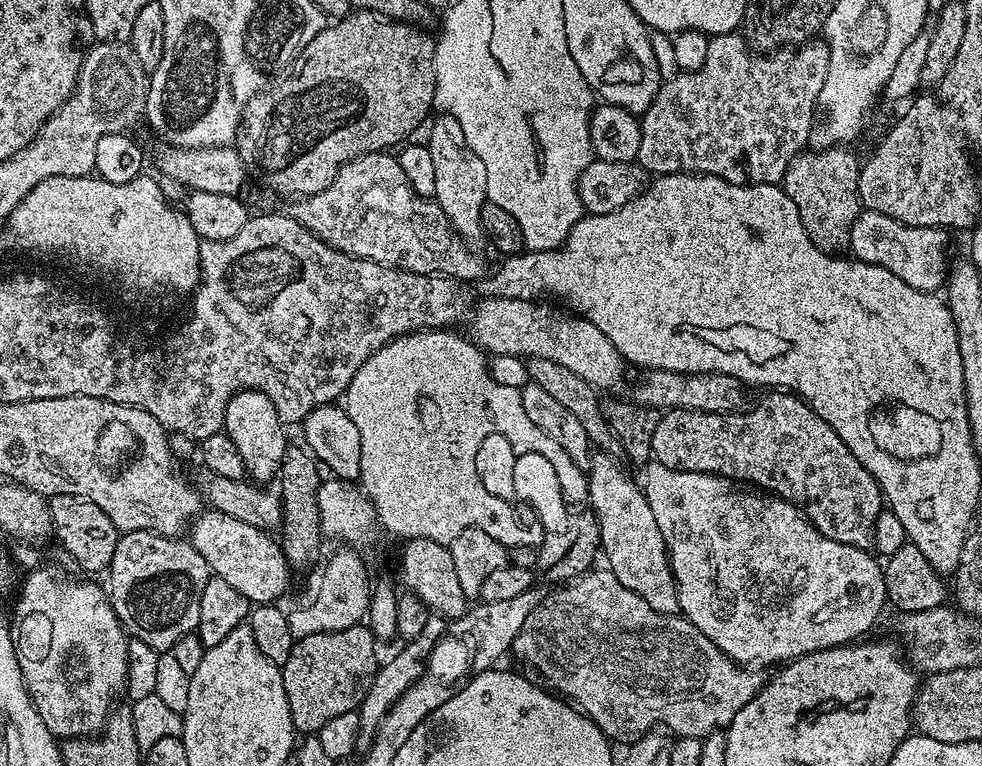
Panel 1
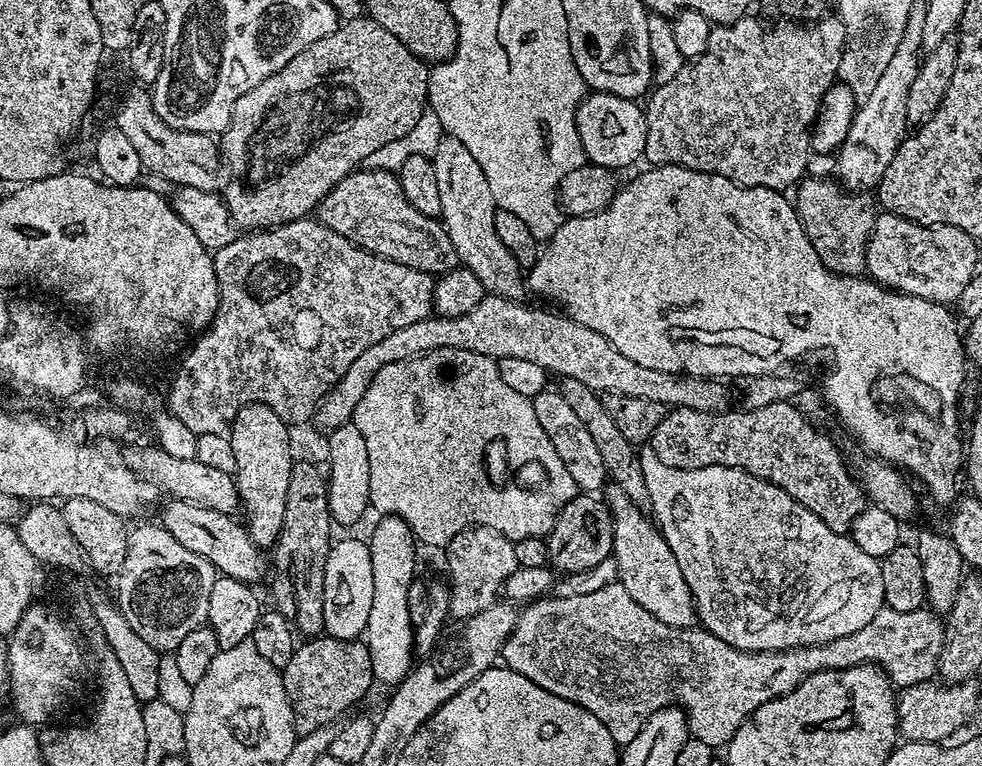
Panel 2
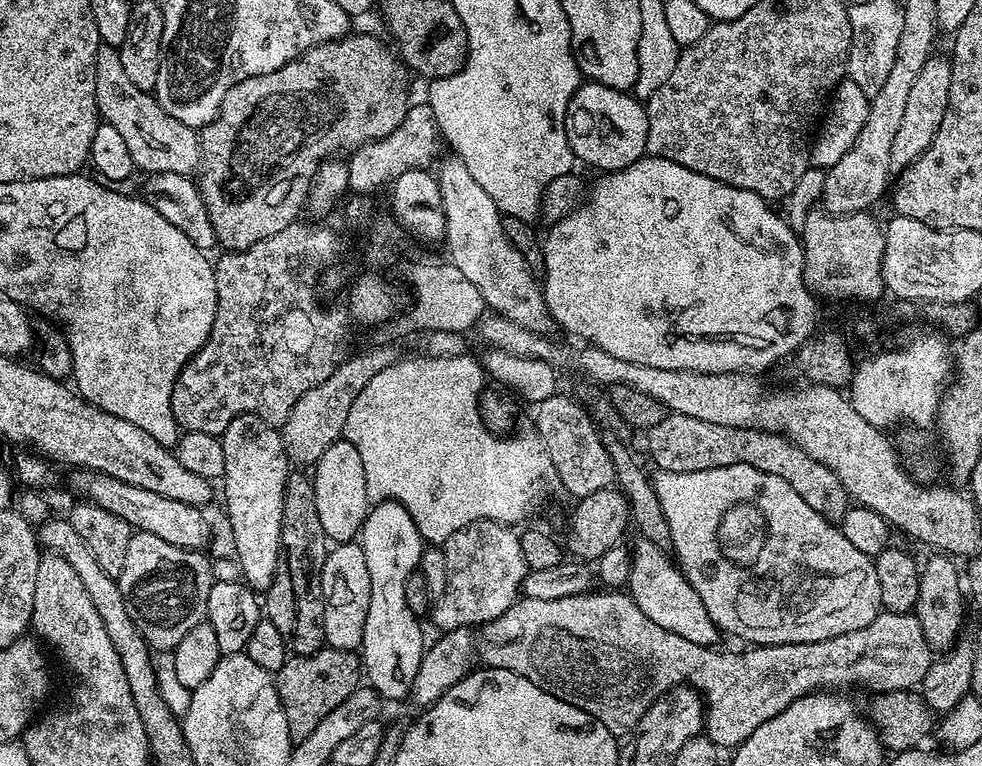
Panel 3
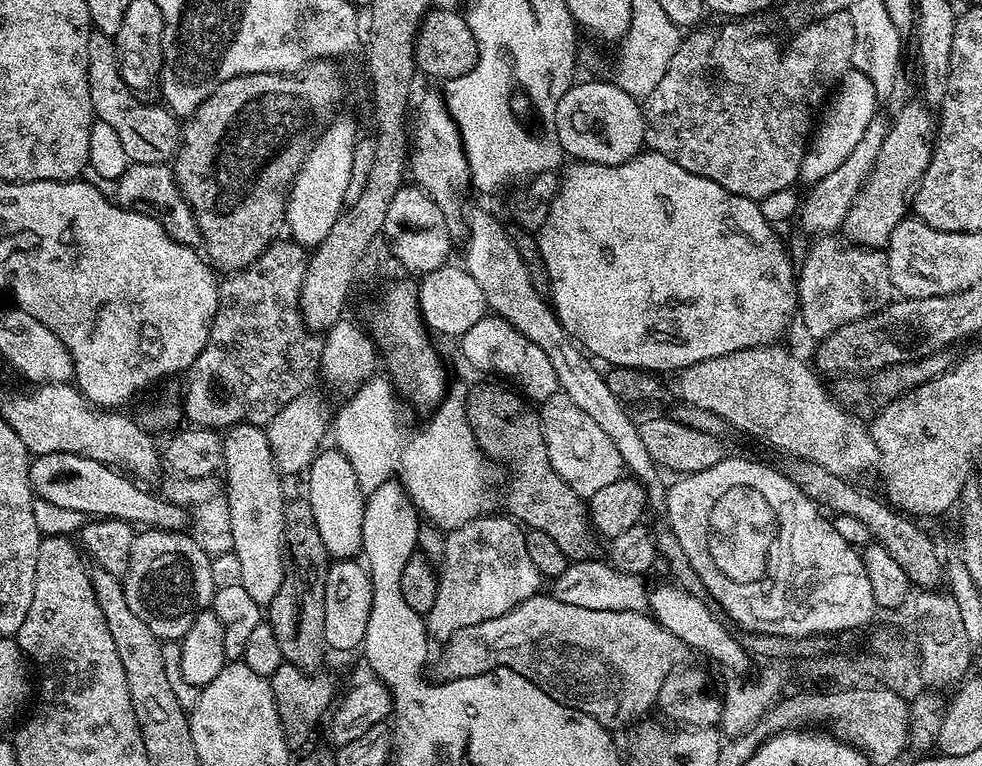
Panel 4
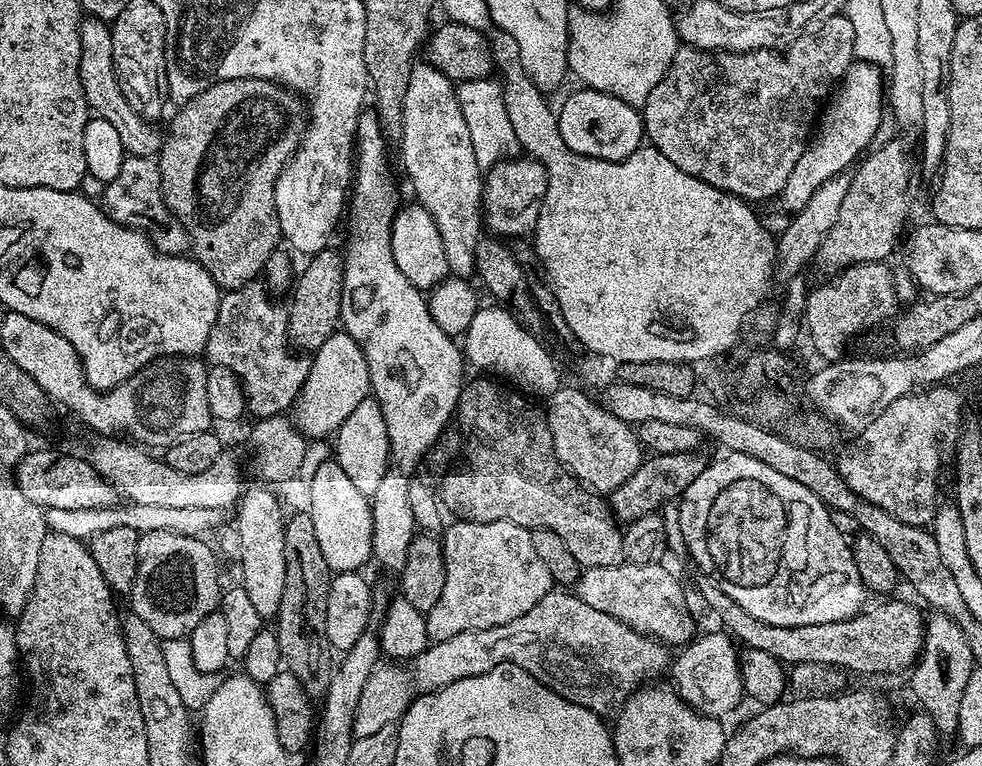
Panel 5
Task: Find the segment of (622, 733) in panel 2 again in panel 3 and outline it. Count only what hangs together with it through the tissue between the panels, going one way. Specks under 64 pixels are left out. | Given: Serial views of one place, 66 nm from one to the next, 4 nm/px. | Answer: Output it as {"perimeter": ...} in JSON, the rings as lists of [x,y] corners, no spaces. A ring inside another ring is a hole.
{"perimeter":[[[590,590],[583,595],[557,598],[554,601],[543,601],[542,598],[517,599],[516,603],[510,606],[510,610],[506,610],[506,614],[502,614],[497,620],[491,620],[490,623],[483,625],[484,640],[482,636],[478,648],[482,653],[482,660],[484,656],[483,663],[487,667],[514,670],[514,674],[522,674],[522,678],[530,678],[530,682],[534,682],[534,686],[546,690],[546,694],[554,694],[554,698],[558,698],[562,702],[570,702],[570,706],[578,706],[578,710],[586,710],[586,714],[590,714],[598,722],[602,722],[602,726],[606,726],[606,730],[610,730],[613,736],[617,738],[623,738],[624,735],[627,737],[629,734],[635,733],[642,714],[646,714],[646,710],[650,710],[650,706],[662,694],[666,694],[677,686],[687,686],[695,688],[697,692],[703,695],[706,705],[704,732],[708,739],[716,745],[717,749],[724,750],[724,748],[728,748],[727,750],[735,750],[739,748],[740,743],[746,738],[750,738],[750,734],[754,734],[754,730],[758,730],[758,726],[762,726],[762,722],[774,718],[779,712],[786,710],[786,706],[790,706],[795,700],[807,696],[810,692],[848,690],[851,684],[865,684],[866,687],[873,688],[871,691],[876,694],[881,692],[907,692],[920,685],[922,678],[926,678],[926,670],[930,670],[934,659],[934,650],[926,642],[926,634],[922,634],[922,626],[912,612],[885,612],[882,610],[876,615],[874,622],[870,622],[870,626],[862,626],[862,630],[850,630],[846,634],[838,634],[834,638],[822,642],[762,644],[745,647],[745,652],[723,652],[720,646],[698,646],[698,642],[689,642],[687,638],[681,638],[678,634],[670,634],[670,630],[658,626],[658,622],[650,622],[650,618],[646,618],[646,614],[642,614],[642,610],[638,610],[638,606],[633,602],[631,595],[625,594],[623,591],[599,591]]]}

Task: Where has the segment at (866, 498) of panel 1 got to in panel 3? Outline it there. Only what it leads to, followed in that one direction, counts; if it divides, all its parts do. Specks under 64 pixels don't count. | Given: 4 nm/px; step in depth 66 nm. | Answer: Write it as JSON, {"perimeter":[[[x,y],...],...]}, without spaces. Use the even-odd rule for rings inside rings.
{"perimeter":[[[668,412],[654,427],[647,429],[646,436],[648,452],[661,472],[714,470],[722,466],[745,464],[790,482],[790,486],[802,494],[802,502],[806,502],[810,510],[822,514],[822,518],[839,522],[850,507],[848,491],[842,482],[838,482],[838,474],[806,454],[797,444],[791,444],[788,437],[781,433],[764,432],[761,428],[718,426],[714,422],[702,422],[702,418]]]}

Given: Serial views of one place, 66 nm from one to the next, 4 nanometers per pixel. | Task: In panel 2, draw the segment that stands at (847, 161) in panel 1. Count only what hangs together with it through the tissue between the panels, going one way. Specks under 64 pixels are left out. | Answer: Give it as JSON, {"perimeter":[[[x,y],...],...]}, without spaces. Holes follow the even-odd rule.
{"perimeter":[[[805,178],[795,185],[796,213],[802,222],[802,230],[806,230],[806,238],[810,238],[810,246],[814,246],[818,258],[828,271],[837,272],[840,276],[859,276],[865,271],[868,234],[872,231],[877,213],[872,212],[863,195],[853,194],[835,179],[832,180]]]}

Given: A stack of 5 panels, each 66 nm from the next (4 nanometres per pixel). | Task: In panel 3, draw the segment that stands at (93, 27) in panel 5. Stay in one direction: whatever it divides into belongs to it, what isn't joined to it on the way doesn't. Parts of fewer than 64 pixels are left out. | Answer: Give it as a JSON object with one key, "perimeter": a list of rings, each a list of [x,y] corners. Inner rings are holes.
{"perimeter":[[[101,44],[96,55],[96,108],[103,123],[114,126],[118,135],[126,141],[130,158],[144,174],[169,172],[192,176],[200,167],[200,138],[197,129],[170,118],[156,101],[152,92],[143,92],[130,82],[122,67],[119,48]]]}

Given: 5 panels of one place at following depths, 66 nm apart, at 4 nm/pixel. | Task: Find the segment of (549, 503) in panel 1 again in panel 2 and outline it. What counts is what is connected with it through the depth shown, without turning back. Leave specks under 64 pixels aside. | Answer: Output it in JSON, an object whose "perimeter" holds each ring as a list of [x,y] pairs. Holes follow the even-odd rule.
{"perimeter":[[[578,494],[570,502],[566,502],[554,522],[552,531],[546,537],[551,567],[560,574],[581,572],[590,570],[590,566],[598,566],[602,558],[612,555],[613,542],[612,511],[596,494]]]}

